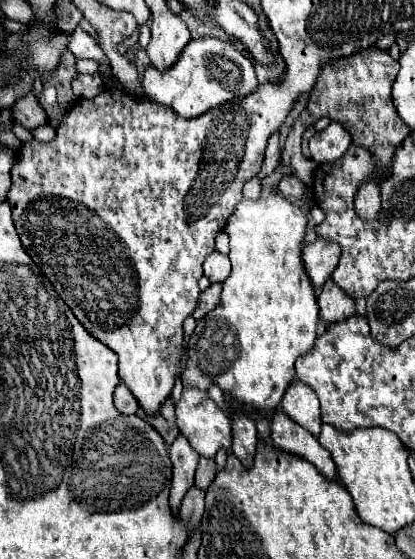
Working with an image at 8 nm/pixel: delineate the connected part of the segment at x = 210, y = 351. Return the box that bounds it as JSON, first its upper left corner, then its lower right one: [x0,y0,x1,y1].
[182,191,318,411]

